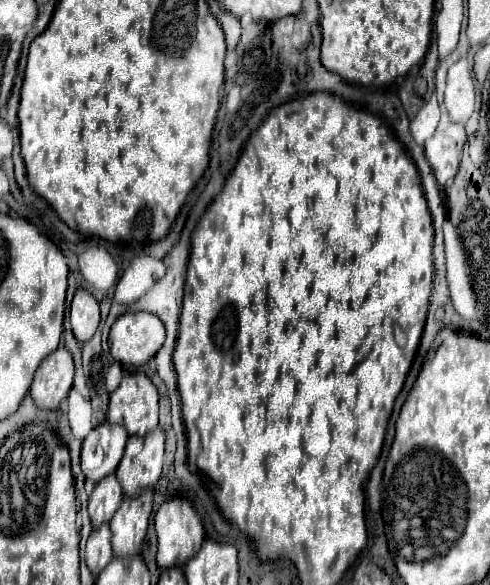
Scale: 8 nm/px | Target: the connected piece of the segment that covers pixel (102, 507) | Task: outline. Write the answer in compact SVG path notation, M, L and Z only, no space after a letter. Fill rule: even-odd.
M115 475L105 477L101 485L95 485L89 497L89 515L91 515L93 527L97 529L103 523L109 523L113 513L119 509L121 501L123 501L123 493L121 493L121 485Z

